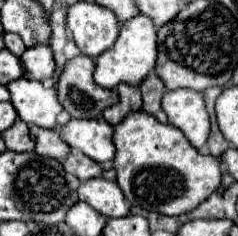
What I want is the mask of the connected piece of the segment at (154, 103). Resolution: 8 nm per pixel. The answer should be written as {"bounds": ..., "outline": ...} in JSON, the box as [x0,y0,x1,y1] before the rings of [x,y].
{"bounds":[140,72,166,124],"outline":[[[150,72],[146,76],[146,80],[140,84],[140,92],[142,92],[142,110],[152,114],[158,122],[164,124],[166,118],[164,118],[164,112],[160,108],[160,98],[166,92],[164,82],[160,82],[160,78],[154,72]]]}

